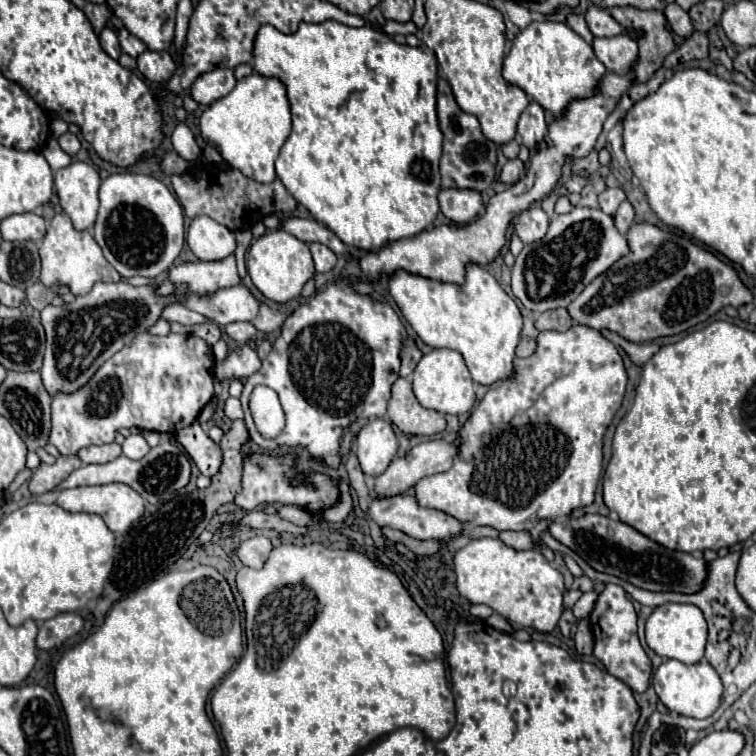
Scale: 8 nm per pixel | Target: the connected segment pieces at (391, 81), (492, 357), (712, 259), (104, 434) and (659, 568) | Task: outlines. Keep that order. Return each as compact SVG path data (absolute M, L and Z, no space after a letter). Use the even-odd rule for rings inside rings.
M325 20L319 24L309 24L301 22L299 30L293 34L285 34L277 30L275 26L263 24L257 30L255 44L253 44L253 68L259 76L265 78L277 78L285 84L287 88L287 98L291 104L291 114L293 114L293 130L285 144L281 146L279 158L275 162L277 176L285 184L285 188L293 194L293 198L303 204L317 222L325 224L329 230L333 230L345 244L351 244L355 248L375 252L381 250L385 244L417 236L419 232L427 230L433 226L435 216L439 214L439 186L441 186L441 176L439 176L439 158L441 158L441 140L443 134L437 124L437 112L435 112L435 92L437 92L437 58L431 50L421 48L421 46L403 46L393 42L387 34L373 30L373 26L361 26L361 28L351 28L335 20Z
M473 262L465 270L465 284L447 284L401 268L389 274L389 294L425 344L457 350L465 358L471 378L489 386L513 374L513 358L523 320L517 304L505 294L493 274Z
M633 224L625 234L629 242L629 254L619 258L609 270L597 276L569 306L569 314L577 324L591 328L607 328L629 342L649 342L663 336L685 332L687 328L705 322L723 306L741 306L753 300L751 292L743 286L737 272L721 262L709 250L693 244L687 236L665 232L651 224Z
M147 332L137 334L131 344L123 346L99 368L99 372L93 376L93 380L89 380L89 384L85 384L85 388L73 394L57 392L57 396L53 396L53 430L49 442L57 446L61 454L77 454L85 446L113 442L119 428L175 434L177 430L195 422L203 406L213 398L213 368L215 360L211 346L199 336L173 332L167 336L153 336Z
M585 514L581 518L569 518L565 522L551 522L549 532L575 550L591 568L619 576L639 588L653 590L653 592L683 592L683 594L693 594L701 590L705 578L707 578L707 562L703 558L697 558L693 554L669 550L629 524L623 522L613 522L607 516L601 514Z

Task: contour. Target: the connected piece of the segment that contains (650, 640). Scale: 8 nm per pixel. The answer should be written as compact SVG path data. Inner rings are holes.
M663 604L653 610L645 624L645 638L649 648L661 658L675 658L683 664L697 664L705 654L707 644L707 622L703 612L695 604Z

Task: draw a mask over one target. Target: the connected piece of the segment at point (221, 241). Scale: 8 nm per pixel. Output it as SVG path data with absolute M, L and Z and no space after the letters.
M197 216L187 230L187 244L199 260L223 260L235 252L235 234L209 216Z

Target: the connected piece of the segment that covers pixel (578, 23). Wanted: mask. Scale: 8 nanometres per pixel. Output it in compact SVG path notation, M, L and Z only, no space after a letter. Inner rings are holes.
M569 14L567 20L569 20L567 24L569 24L569 26L571 26L571 28L573 28L585 42L589 42L589 44L593 42L595 36L591 34L591 30L589 30L589 26L587 26L587 22L585 22L583 16L579 16L579 14Z

